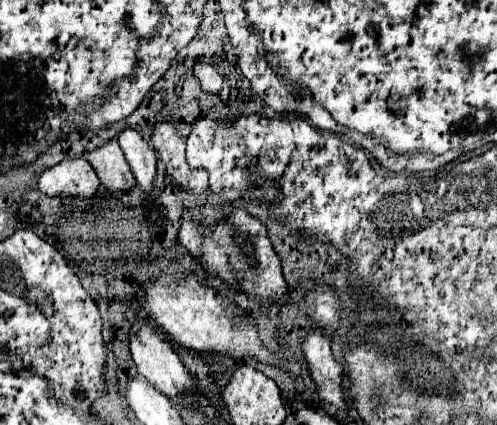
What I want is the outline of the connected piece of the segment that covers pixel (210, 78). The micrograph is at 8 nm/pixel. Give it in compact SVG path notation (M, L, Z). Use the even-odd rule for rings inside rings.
M199 60L195 64L195 76L201 80L201 88L211 94L219 94L223 88L223 74L219 72L219 66L213 62Z

